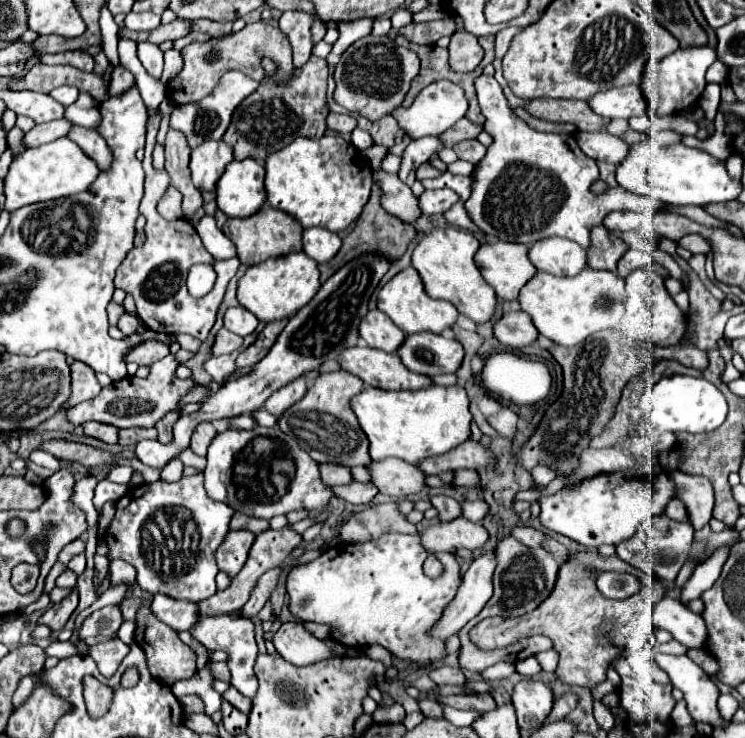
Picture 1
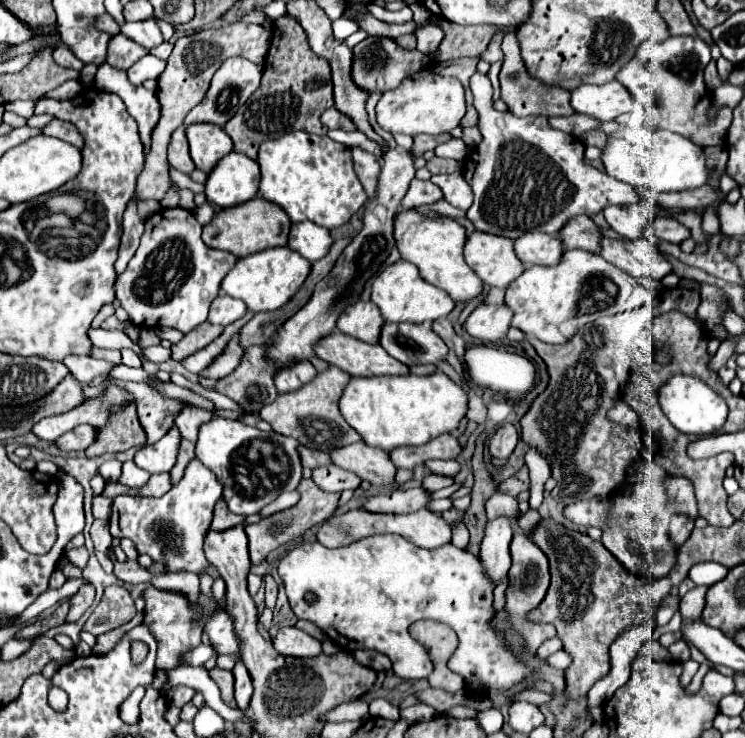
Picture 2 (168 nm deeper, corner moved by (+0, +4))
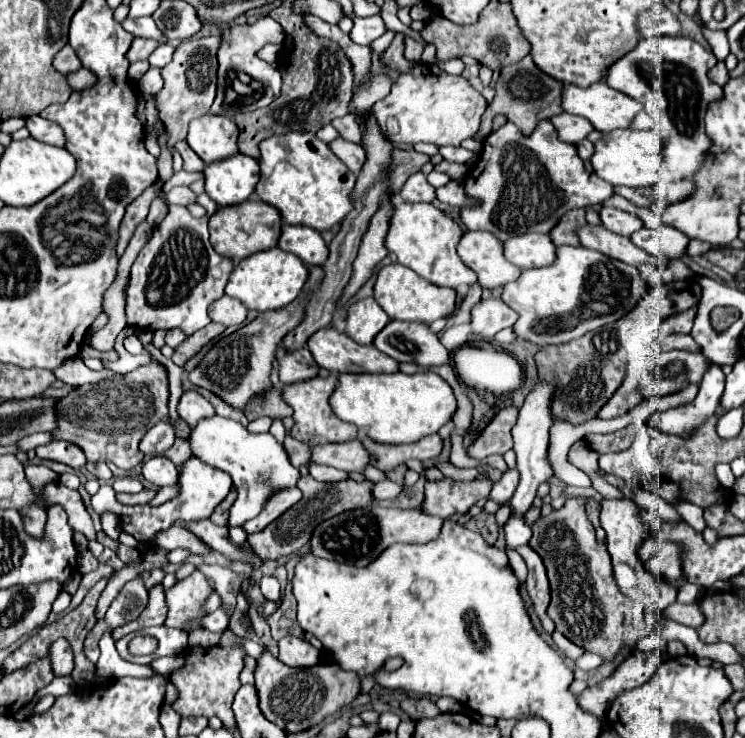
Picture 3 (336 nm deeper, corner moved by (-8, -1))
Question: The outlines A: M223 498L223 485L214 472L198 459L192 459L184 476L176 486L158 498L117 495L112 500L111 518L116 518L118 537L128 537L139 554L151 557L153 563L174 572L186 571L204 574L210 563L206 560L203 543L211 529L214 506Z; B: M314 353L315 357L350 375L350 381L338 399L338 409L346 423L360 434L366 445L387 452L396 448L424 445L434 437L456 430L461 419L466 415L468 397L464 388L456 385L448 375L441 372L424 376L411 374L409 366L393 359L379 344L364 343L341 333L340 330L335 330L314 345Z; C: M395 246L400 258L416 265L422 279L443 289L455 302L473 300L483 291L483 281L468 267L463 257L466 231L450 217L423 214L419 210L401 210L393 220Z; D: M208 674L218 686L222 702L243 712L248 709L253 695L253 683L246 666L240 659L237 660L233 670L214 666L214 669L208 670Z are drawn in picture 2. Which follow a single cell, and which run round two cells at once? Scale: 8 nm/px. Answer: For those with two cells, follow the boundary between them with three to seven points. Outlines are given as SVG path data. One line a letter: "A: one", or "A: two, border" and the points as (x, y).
A: one
B: two, border (409, 372), (405, 374), (350, 376)
C: one
D: two, border (232, 670), (234, 680), (233, 696), (237, 707)

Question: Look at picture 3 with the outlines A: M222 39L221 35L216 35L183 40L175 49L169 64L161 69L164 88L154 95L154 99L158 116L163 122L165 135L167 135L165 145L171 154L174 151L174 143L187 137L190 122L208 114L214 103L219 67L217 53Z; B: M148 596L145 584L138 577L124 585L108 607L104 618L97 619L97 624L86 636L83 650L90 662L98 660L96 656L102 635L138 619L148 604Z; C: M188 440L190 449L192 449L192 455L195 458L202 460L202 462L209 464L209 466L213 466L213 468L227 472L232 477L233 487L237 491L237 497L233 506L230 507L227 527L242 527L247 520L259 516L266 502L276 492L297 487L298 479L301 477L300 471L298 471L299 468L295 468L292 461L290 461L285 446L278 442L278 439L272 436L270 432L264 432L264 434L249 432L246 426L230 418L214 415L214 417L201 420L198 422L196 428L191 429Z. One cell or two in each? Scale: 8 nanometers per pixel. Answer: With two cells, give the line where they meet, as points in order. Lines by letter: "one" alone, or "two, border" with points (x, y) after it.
A: one
B: one
C: one

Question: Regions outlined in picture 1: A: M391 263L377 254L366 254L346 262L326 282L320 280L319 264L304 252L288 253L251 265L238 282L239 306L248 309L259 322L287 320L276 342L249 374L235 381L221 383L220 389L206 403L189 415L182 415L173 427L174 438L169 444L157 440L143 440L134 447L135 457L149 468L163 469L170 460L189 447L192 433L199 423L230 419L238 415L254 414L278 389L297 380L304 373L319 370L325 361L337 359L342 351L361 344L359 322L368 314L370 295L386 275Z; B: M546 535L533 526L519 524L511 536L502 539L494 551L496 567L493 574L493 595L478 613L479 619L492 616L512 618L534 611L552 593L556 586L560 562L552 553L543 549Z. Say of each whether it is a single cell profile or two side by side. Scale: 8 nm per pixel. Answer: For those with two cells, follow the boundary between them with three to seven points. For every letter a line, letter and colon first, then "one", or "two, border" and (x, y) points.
A: two, border (323, 282), (314, 296), (288, 320)
B: two, border (511, 536), (513, 535), (530, 547), (542, 548)

